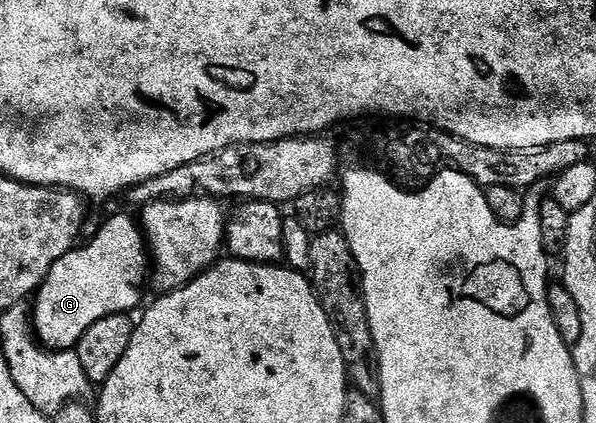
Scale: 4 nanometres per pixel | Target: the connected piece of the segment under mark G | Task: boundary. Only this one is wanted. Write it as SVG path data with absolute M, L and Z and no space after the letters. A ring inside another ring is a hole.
M114 216L103 223L99 233L81 246L71 248L52 270L48 270L46 280L38 287L32 300L32 323L41 343L51 350L70 350L77 345L78 339L100 318L108 314L130 314L142 300L142 283L148 280L148 249L146 238L139 221L130 216Z

